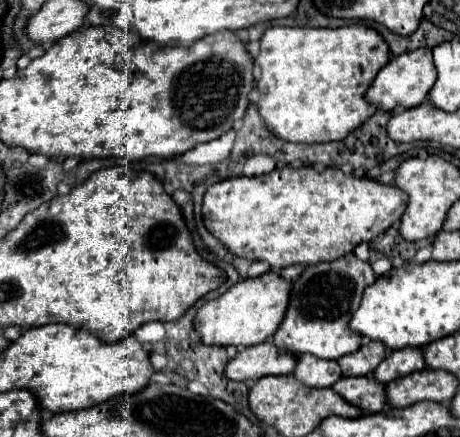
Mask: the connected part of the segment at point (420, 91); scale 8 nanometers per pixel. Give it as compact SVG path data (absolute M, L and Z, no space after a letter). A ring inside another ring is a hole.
M429 48L405 52L393 58L387 66L383 66L377 78L373 80L373 84L369 86L369 90L365 92L365 98L369 100L369 104L375 104L383 112L393 112L393 110L401 112L401 110L409 110L421 104L429 88L433 86L433 80L437 78L437 72L433 72L433 58L429 56L429 52L431 52Z

